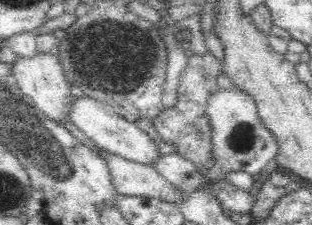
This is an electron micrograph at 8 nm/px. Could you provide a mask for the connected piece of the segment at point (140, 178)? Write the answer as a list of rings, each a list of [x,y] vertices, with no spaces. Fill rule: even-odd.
[[[99,150],[98,153],[107,160],[113,184],[121,196],[153,197],[178,207],[186,198],[186,195],[155,167],[133,163],[104,150]]]

